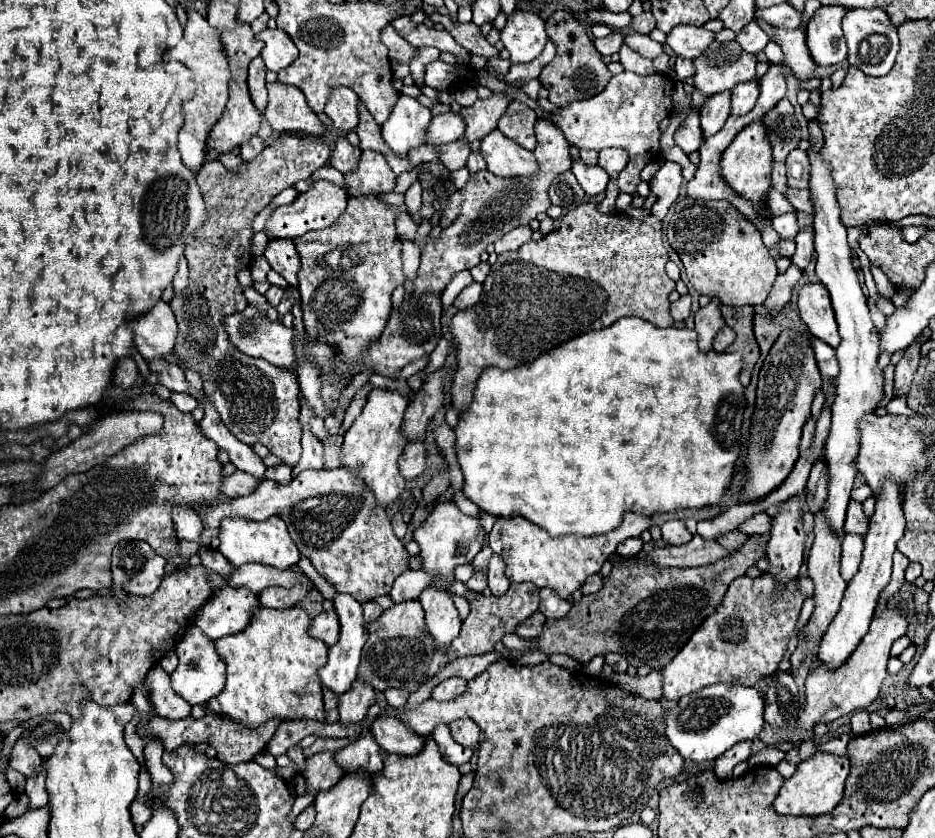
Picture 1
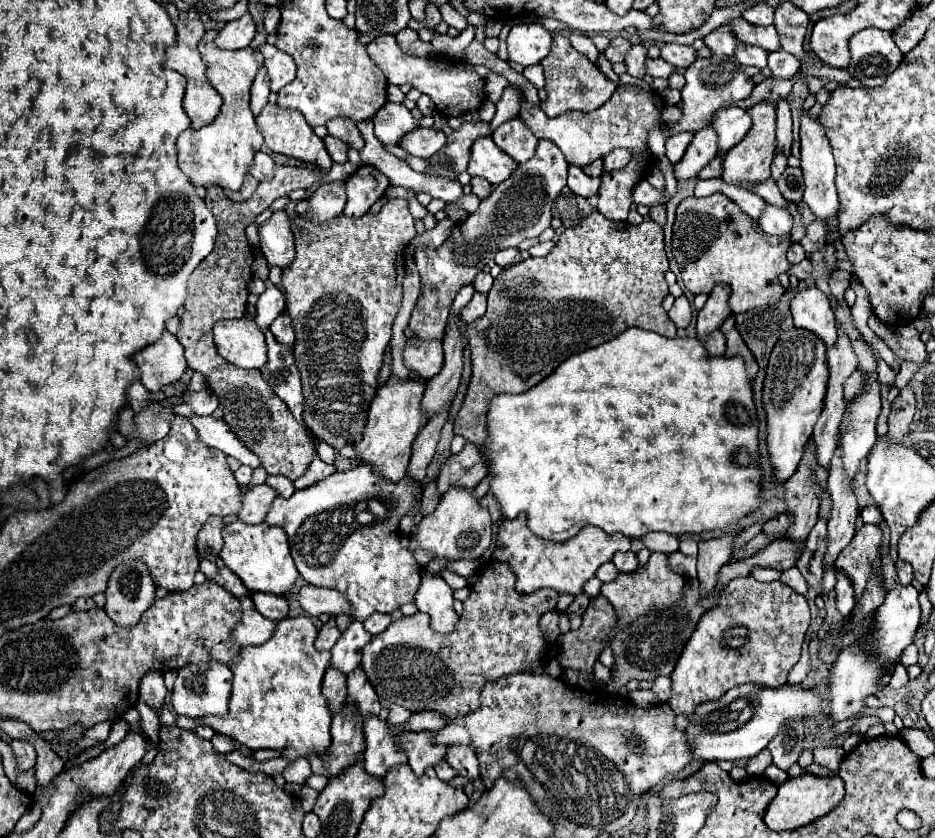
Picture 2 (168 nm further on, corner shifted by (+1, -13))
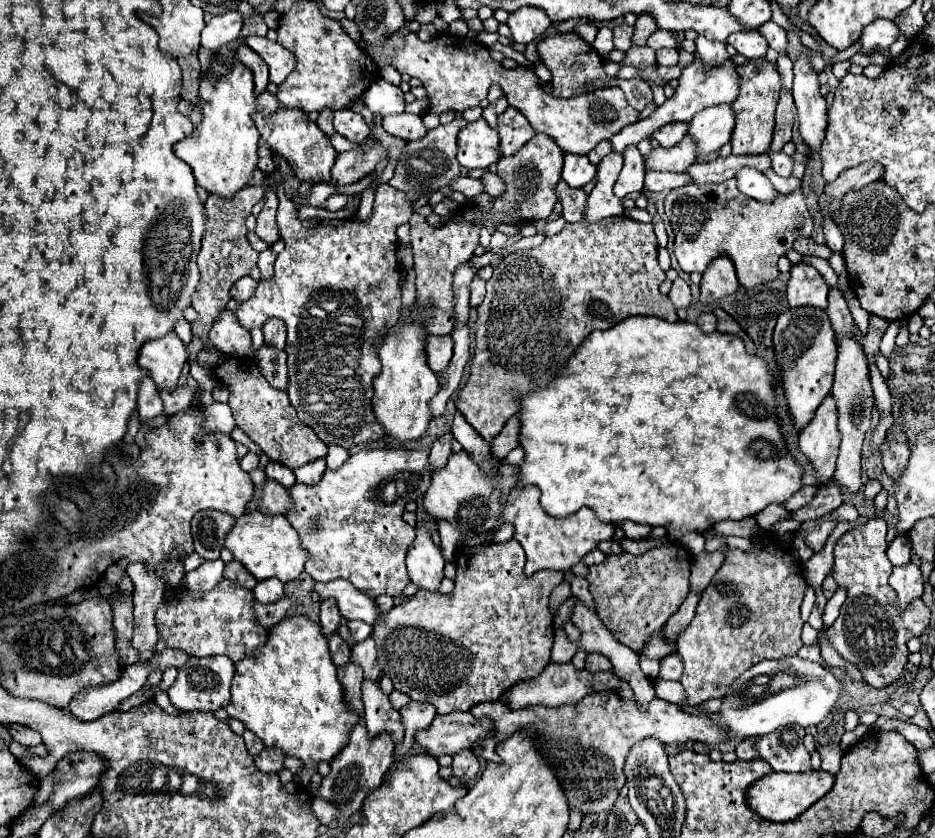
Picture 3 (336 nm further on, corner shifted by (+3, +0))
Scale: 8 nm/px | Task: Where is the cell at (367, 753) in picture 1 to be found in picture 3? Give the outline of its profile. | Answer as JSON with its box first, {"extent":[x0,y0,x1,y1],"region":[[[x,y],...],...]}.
{"extent":[362,682,404,744],"region":[[[378,682],[362,684],[362,700],[364,700],[364,722],[368,734],[374,738],[386,732],[390,734],[394,744],[400,744],[404,738],[404,726],[400,722],[400,714],[392,708],[388,696],[380,690]]]}

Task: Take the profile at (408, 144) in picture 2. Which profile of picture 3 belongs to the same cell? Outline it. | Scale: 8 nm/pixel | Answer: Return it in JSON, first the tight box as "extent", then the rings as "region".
{"extent":[382,112,428,142],"region":[[[402,112],[402,114],[394,114],[394,116],[384,116],[382,120],[382,126],[388,134],[392,136],[398,136],[406,142],[412,142],[412,140],[420,140],[424,138],[424,134],[428,132],[428,128],[422,124],[422,116],[418,114],[408,114],[408,112]]]}

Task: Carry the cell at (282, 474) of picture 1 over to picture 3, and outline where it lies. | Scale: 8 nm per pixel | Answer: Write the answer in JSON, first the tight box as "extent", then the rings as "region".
{"extent":[264,462,296,488],"region":[[[268,462],[268,466],[266,466],[264,470],[266,470],[266,476],[268,476],[268,478],[272,478],[272,480],[280,482],[284,488],[290,488],[290,486],[296,482],[294,472],[292,472],[288,466],[284,466],[284,464]]]}

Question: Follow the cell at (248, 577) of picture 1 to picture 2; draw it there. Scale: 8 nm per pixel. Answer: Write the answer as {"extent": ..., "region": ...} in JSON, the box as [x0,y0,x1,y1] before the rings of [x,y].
{"extent":[298,585,354,617],"region":[[[306,585],[300,589],[298,593],[298,601],[302,605],[302,609],[310,615],[350,615],[354,617],[354,609],[350,605],[350,601],[346,599],[344,593],[336,591],[336,589],[322,589],[322,587],[314,587],[314,585]]]}

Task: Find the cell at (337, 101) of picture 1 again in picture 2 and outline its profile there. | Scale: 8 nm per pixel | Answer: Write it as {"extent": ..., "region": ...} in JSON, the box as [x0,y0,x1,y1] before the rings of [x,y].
{"extent":[326,117,364,151],"region":[[[344,117],[332,119],[330,123],[326,123],[326,129],[328,129],[328,133],[332,137],[338,137],[340,141],[344,141],[352,149],[358,149],[360,151],[364,147],[364,137],[360,135],[356,123],[350,121],[350,119],[344,119]]]}

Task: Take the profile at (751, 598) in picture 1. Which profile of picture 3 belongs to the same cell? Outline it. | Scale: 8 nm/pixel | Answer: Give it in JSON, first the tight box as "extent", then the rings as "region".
{"extent":[676,534,806,708],"region":[[[763,534],[758,540],[752,540],[752,552],[742,552],[728,546],[724,550],[724,564],[702,592],[692,622],[676,640],[676,652],[680,654],[680,660],[684,664],[684,674],[680,678],[680,684],[686,692],[686,698],[682,702],[684,708],[698,706],[710,698],[724,698],[736,676],[740,676],[750,666],[758,664],[760,660],[794,656],[802,648],[800,630],[804,622],[800,618],[800,606],[806,590],[806,580],[802,576],[800,562],[788,556],[788,550],[770,534]]]}

